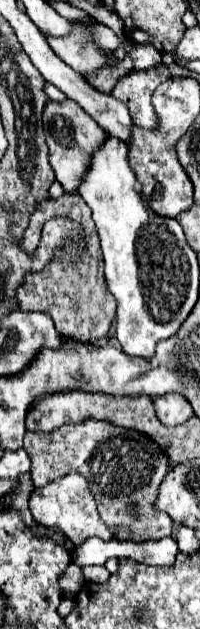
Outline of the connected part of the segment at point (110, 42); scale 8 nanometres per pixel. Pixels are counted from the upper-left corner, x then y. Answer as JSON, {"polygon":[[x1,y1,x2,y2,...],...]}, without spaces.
{"polygon":[[96,23,96,27,94,27,92,33,94,33,94,39,100,43,100,47,102,49,108,49,112,53,124,45,124,37,118,37,112,29,108,29,104,25,98,25]]}

